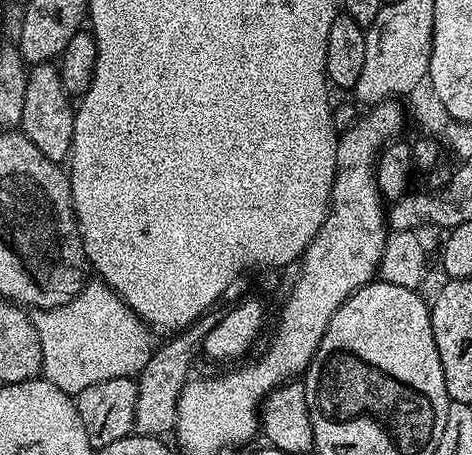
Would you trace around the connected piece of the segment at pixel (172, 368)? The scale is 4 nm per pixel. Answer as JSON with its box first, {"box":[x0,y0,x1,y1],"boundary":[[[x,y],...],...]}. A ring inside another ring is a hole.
{"box":[134,310,220,438],"boundary":[[[212,310],[203,313],[194,324],[182,329],[178,334],[167,338],[163,345],[151,353],[149,362],[145,362],[137,377],[137,410],[135,411],[134,431],[141,436],[167,438],[174,433],[177,418],[177,402],[183,385],[189,379],[187,371],[191,368],[191,359],[195,351],[200,351],[203,339],[217,326],[220,313]]]}

